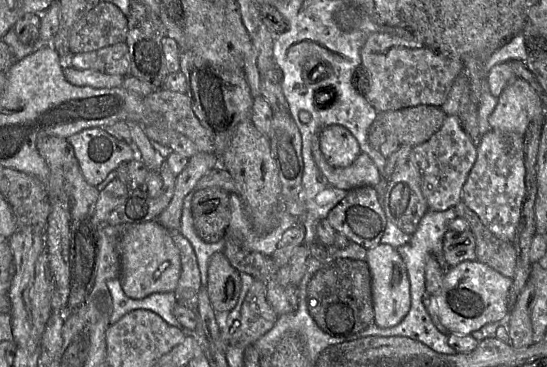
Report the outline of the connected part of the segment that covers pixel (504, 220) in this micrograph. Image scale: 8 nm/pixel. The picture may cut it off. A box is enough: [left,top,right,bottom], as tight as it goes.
[461,130,525,243]

